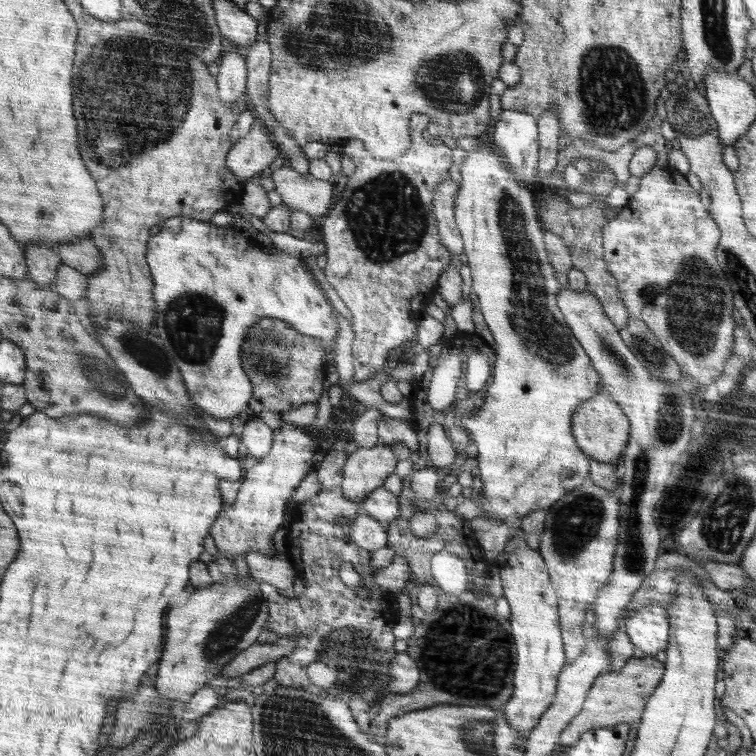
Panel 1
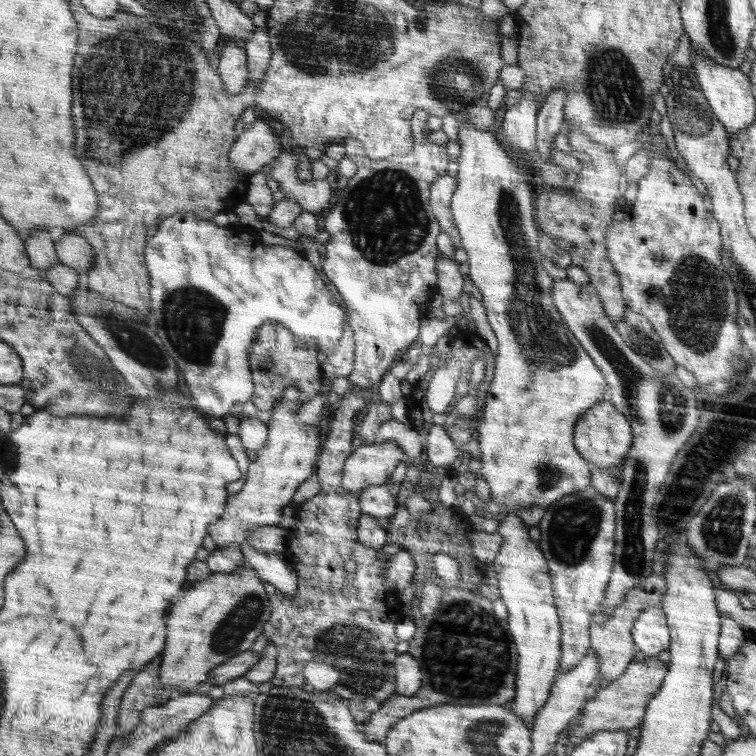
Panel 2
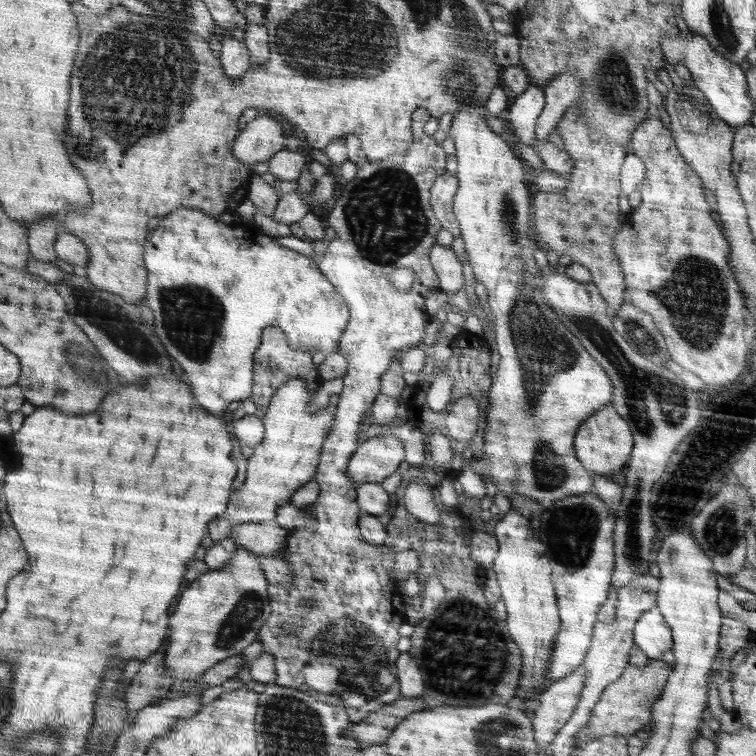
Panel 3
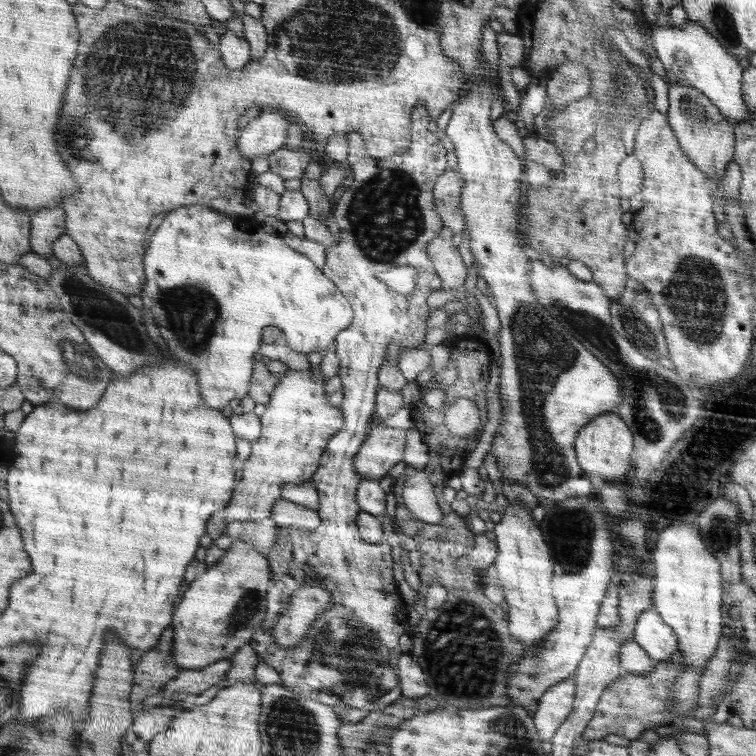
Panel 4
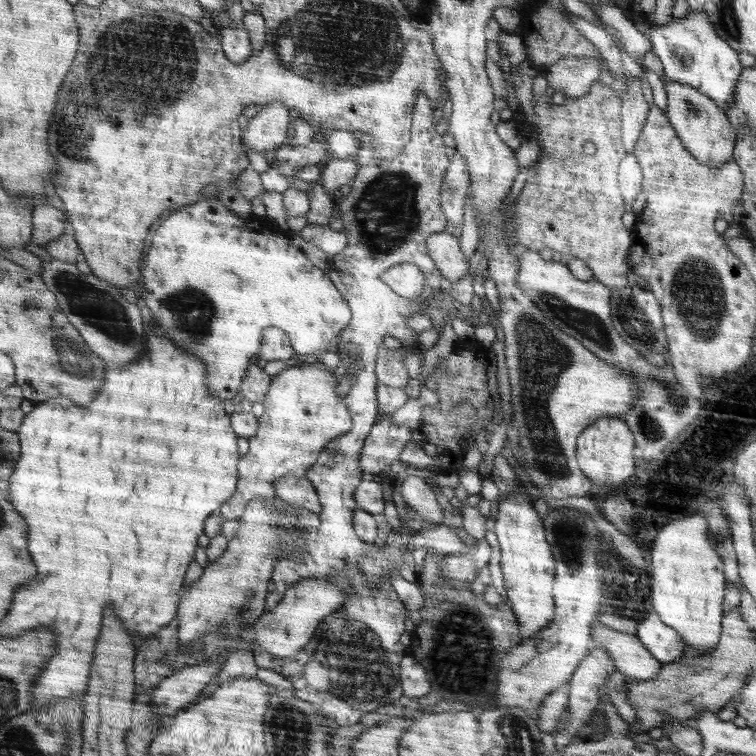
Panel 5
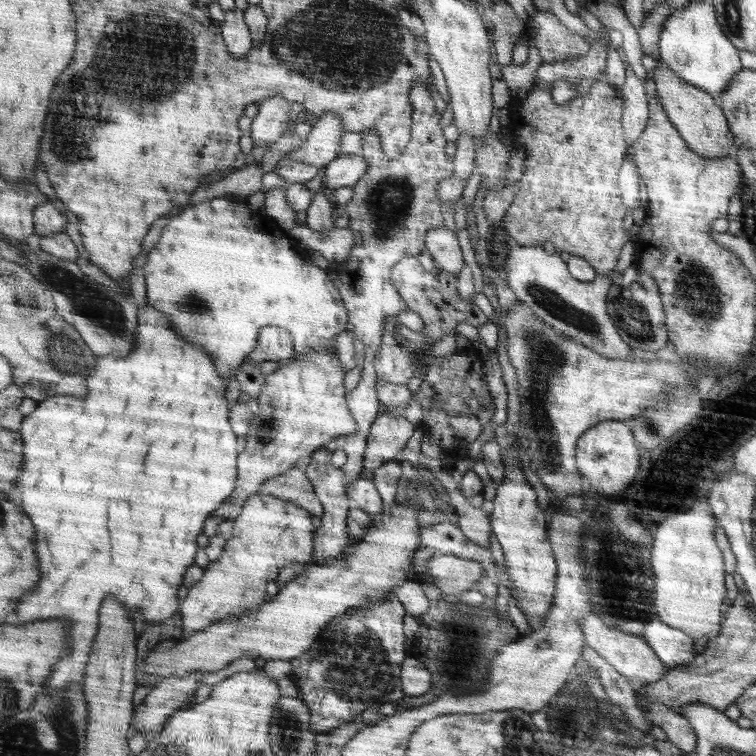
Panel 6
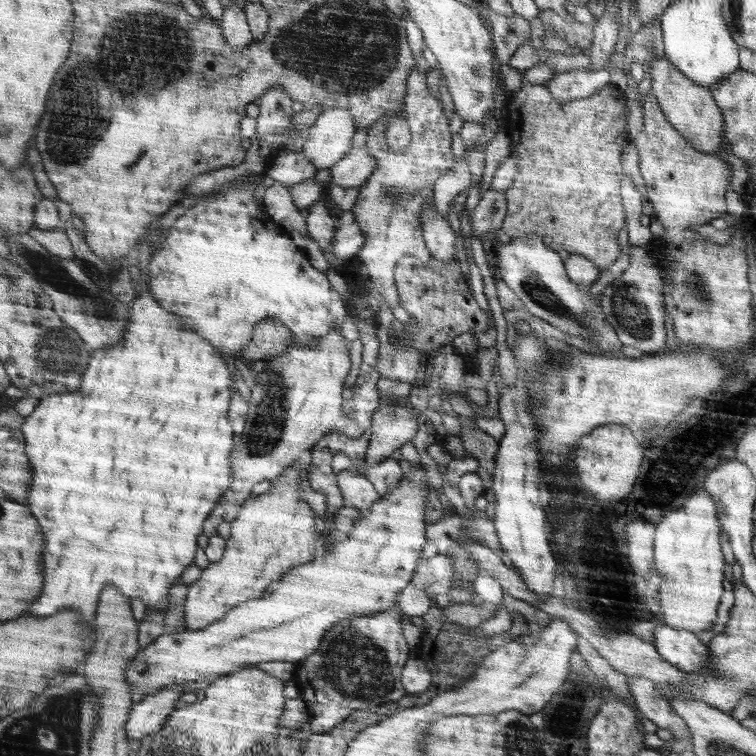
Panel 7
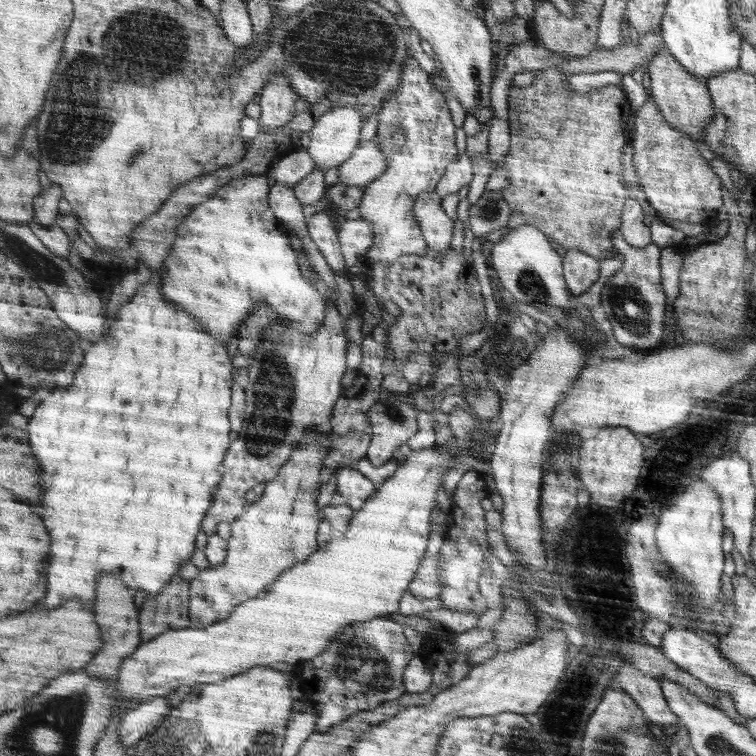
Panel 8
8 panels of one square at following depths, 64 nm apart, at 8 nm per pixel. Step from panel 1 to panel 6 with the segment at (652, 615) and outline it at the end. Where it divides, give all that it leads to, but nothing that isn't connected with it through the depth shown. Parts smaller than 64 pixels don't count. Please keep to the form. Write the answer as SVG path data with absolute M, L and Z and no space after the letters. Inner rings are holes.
M657 615L645 624L642 638L652 647L657 659L669 668L688 665L697 658L695 640L688 633L668 626Z

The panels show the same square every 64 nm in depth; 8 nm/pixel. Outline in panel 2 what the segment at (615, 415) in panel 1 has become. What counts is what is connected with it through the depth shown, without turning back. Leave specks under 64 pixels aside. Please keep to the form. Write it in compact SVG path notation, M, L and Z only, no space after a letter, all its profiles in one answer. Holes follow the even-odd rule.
M603 398L587 410L581 416L580 421L575 425L574 440L576 440L576 450L582 454L592 467L603 468L604 470L618 471L620 462L626 458L626 454L631 450L632 440L631 423L625 415L615 407L608 398Z

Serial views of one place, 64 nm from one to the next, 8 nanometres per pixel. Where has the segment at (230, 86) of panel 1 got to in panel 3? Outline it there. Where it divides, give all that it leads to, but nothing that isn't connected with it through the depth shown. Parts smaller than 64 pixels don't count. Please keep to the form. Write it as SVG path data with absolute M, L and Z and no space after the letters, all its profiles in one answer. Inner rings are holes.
M226 34L221 44L220 66L223 66L226 78L236 82L251 68L246 43L239 42L233 36Z

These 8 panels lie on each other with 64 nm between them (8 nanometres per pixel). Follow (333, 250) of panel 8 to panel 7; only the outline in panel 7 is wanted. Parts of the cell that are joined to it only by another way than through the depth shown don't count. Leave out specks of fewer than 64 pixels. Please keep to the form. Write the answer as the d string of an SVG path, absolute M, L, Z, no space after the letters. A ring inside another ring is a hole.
M324 200L315 202L309 207L309 215L306 220L307 232L313 240L318 242L319 248L331 248L338 223L328 213Z

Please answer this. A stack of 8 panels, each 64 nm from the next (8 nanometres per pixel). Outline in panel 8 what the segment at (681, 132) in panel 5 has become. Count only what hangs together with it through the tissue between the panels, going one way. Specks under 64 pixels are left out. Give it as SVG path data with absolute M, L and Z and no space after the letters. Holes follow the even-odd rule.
M666 47L656 51L656 56L649 64L651 98L659 106L663 118L673 127L688 133L690 137L705 142L705 126L712 122L716 114L714 104L710 100L710 88L696 76L688 74Z

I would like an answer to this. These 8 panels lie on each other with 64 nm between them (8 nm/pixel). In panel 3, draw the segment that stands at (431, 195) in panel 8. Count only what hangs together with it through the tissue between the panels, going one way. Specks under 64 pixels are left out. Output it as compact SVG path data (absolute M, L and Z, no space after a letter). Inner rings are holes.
M438 243L432 245L430 259L434 264L435 273L439 275L439 289L442 292L453 295L463 287L462 263L451 247Z

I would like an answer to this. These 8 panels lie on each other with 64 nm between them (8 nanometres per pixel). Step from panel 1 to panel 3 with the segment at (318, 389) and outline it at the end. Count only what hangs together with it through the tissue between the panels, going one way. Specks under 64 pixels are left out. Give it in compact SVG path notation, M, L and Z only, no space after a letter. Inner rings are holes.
M268 326L263 331L259 352L255 353L258 363L258 384L256 390L251 393L251 398L258 408L266 410L271 404L272 396L278 392L280 386L284 386L286 381L296 377L304 379L309 384L309 389L316 392L320 386L320 378L318 378L318 372L316 372L316 366L312 362L310 353L312 352L294 350L286 332L276 326Z

